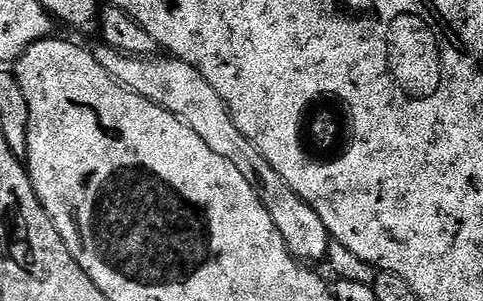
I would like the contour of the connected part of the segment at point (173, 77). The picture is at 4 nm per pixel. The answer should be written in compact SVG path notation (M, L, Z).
M106 44L94 47L93 53L97 64L101 64L109 76L113 76L127 90L177 115L186 126L193 128L193 132L197 132L197 136L201 136L201 140L205 140L205 144L209 144L209 148L213 148L213 152L217 152L217 156L225 156L225 160L229 160L229 164L233 164L237 172L249 180L253 192L257 192L269 216L273 216L273 224L277 224L277 232L281 232L294 258L303 264L322 263L326 259L327 249L333 239L327 233L325 224L321 224L321 216L317 216L317 212L313 212L313 208L301 200L293 188L289 188L286 180L271 167L269 160L265 160L256 146L239 131L221 96L217 96L213 84L209 84L209 80L205 80L197 68L170 56L122 54L120 50L114 50Z

